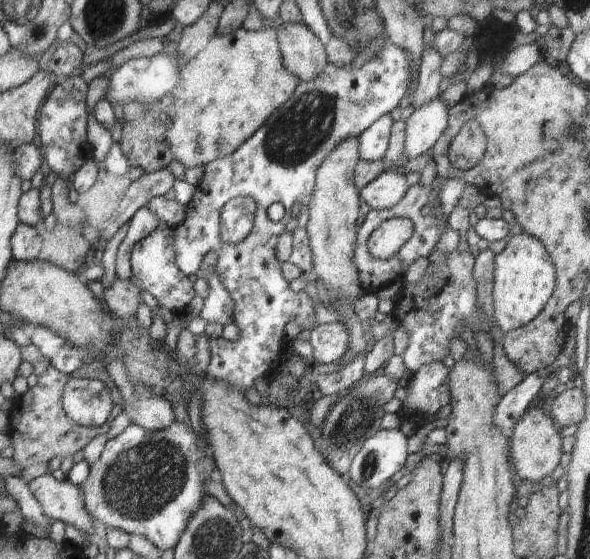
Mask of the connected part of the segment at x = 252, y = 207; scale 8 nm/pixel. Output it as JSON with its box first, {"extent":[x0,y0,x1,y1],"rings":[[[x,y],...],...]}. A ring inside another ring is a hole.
{"extent":[219,196,257,244],"rings":[[[251,196],[229,200],[221,210],[219,222],[223,244],[242,242],[252,232],[256,211],[257,204]]]}

